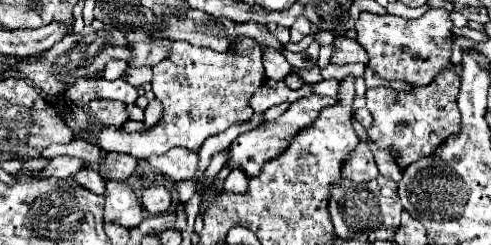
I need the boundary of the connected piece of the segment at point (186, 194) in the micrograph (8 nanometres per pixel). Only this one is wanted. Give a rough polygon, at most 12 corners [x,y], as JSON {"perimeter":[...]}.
{"perimeter":[[177,182],[181,202],[187,204],[195,194],[193,182]]}

